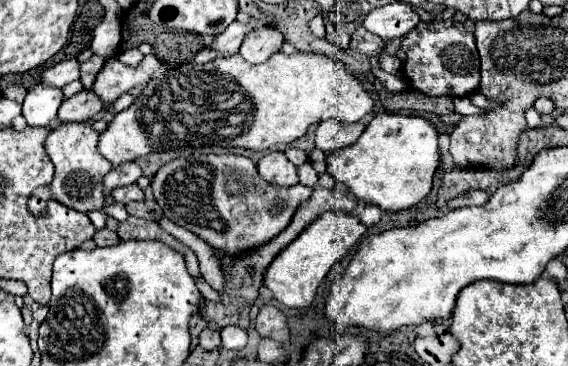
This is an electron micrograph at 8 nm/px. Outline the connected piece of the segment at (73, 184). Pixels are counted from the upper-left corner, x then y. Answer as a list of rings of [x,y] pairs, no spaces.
[[[60,122],[46,138],[44,148],[46,154],[50,156],[56,172],[54,180],[48,188],[38,188],[32,196],[28,206],[32,212],[44,212],[46,200],[54,198],[60,204],[74,208],[78,212],[92,212],[92,210],[102,210],[104,208],[104,176],[112,170],[112,164],[98,152],[98,132],[84,122]]]

